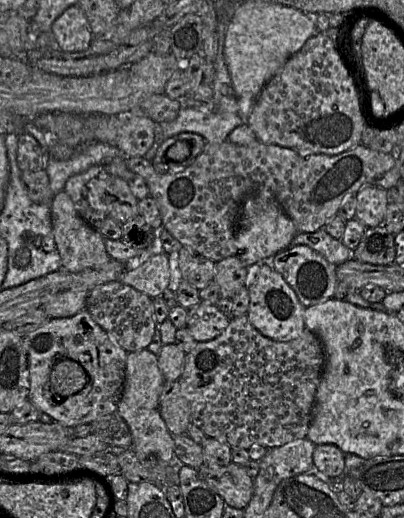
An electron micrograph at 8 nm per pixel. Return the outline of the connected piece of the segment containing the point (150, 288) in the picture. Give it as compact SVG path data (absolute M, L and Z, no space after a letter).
M165 253L151 255L135 269L126 269L119 278L152 299L161 296L171 281L169 258Z

